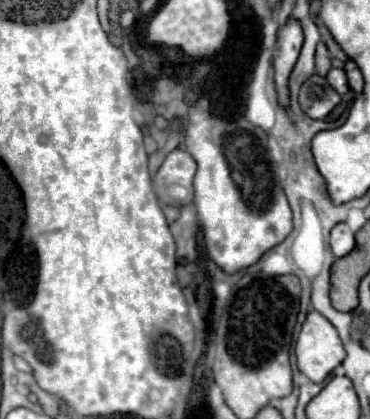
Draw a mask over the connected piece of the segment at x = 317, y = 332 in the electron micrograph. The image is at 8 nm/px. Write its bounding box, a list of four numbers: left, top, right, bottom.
[295,312,345,384]

